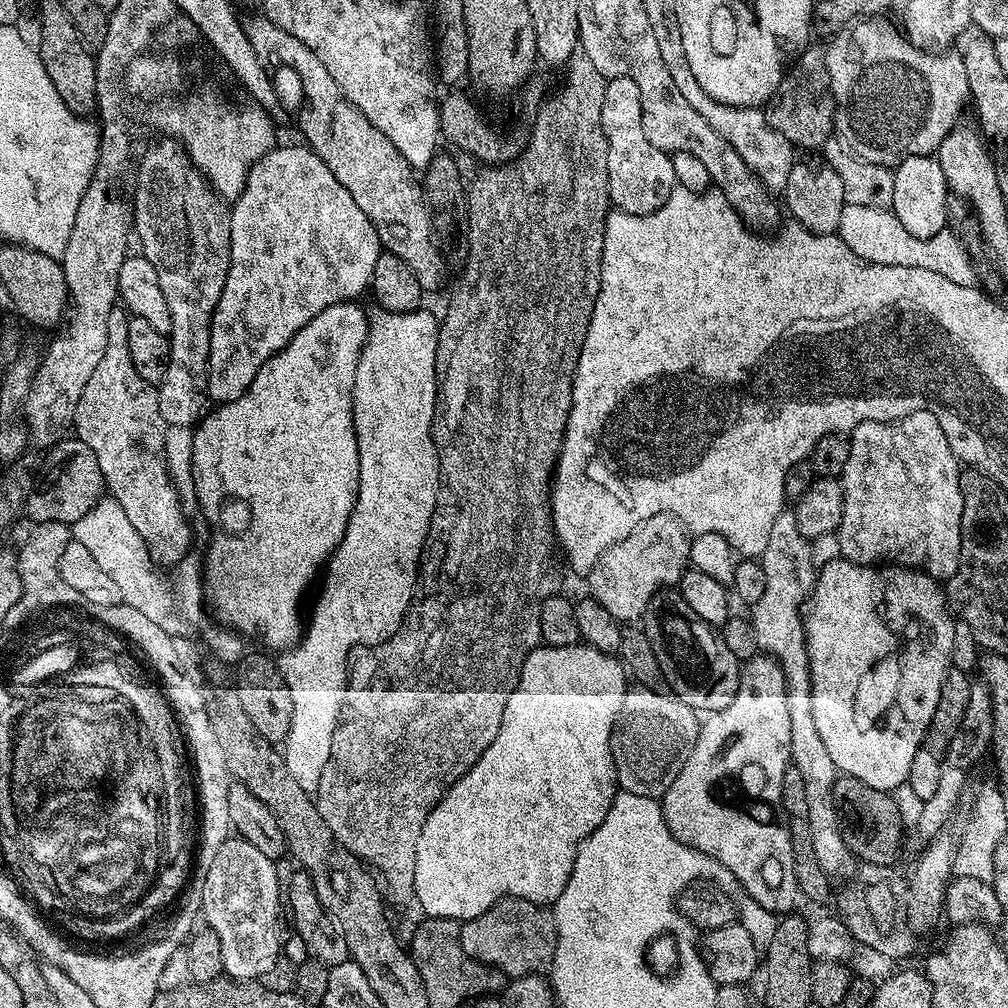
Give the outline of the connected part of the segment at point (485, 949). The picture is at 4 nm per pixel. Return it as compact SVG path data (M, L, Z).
M505 898L490 906L490 910L463 921L460 941L470 958L497 968L505 977L539 976L547 973L554 962L556 923L545 905Z

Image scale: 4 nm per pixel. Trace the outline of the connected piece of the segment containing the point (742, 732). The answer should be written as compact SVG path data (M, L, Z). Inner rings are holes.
M757 654L743 665L740 674L740 689L738 694L734 694L734 702L730 702L730 706L726 706L722 710L711 713L701 723L694 750L688 755L686 762L682 762L682 770L678 770L678 778L674 778L674 782L670 782L670 786L665 790L662 797L664 817L666 818L666 826L670 826L670 834L674 834L674 838L678 838L678 842L682 842L699 852L704 852L707 856L712 856L718 862L722 862L724 866L729 867L737 875L738 881L741 882L754 902L760 903L766 910L775 914L791 913L795 909L792 907L795 906L796 900L798 901L800 896L800 887L794 874L792 835L788 832L787 823L782 819L782 805L780 802L782 778L790 766L791 758L790 714L786 707L786 678L776 660L772 659L771 656Z

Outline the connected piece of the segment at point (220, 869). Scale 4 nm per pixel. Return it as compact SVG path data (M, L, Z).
M229 838L218 846L218 854L214 854L214 862L210 862L210 870L206 870L206 878L198 887L202 890L202 920L208 930L218 934L222 948L223 975L237 982L259 981L262 970L273 964L282 952L275 938L276 920L282 915L282 884L276 873L276 860L262 854L258 846L250 846L250 842Z

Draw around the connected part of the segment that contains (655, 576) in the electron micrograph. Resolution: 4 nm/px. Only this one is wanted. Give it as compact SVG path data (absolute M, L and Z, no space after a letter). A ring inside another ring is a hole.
M658 514L654 518L646 518L646 522L622 538L622 542L607 548L592 571L587 573L586 580L592 587L591 599L606 606L618 621L639 621L650 598L654 598L658 591L679 585L685 572L689 571L691 544L688 529L677 517Z

